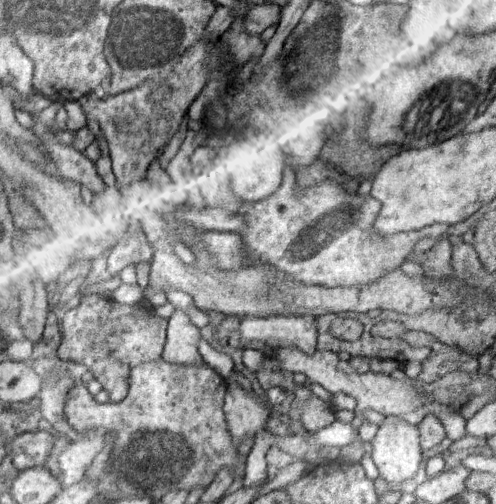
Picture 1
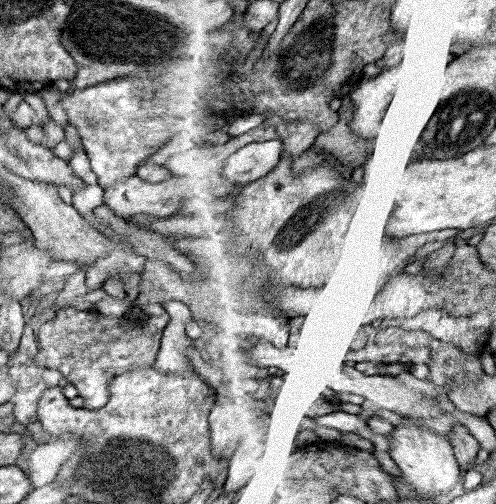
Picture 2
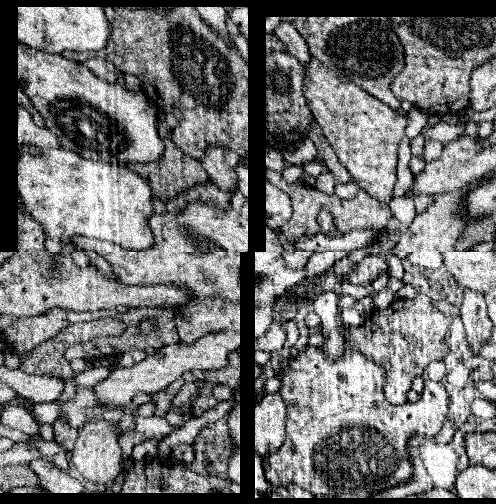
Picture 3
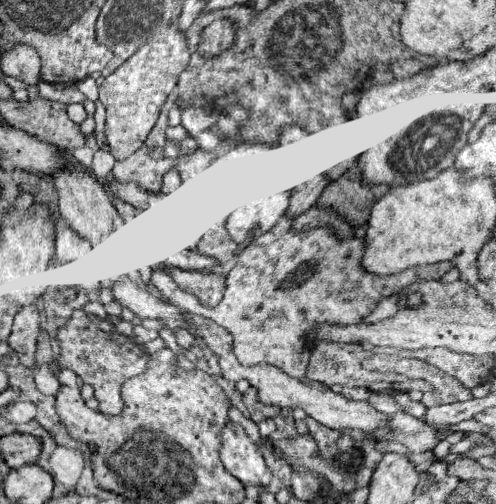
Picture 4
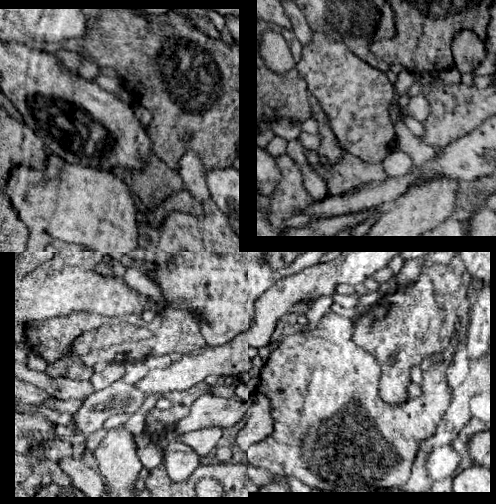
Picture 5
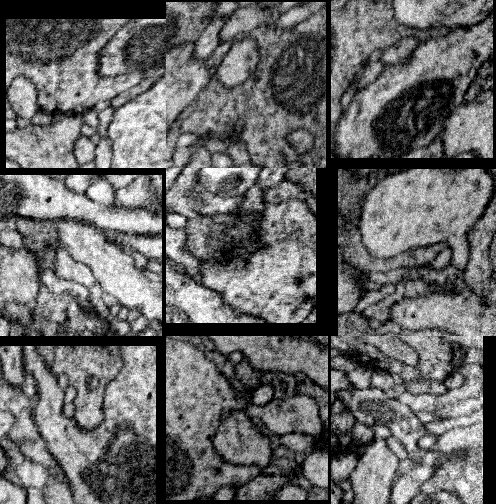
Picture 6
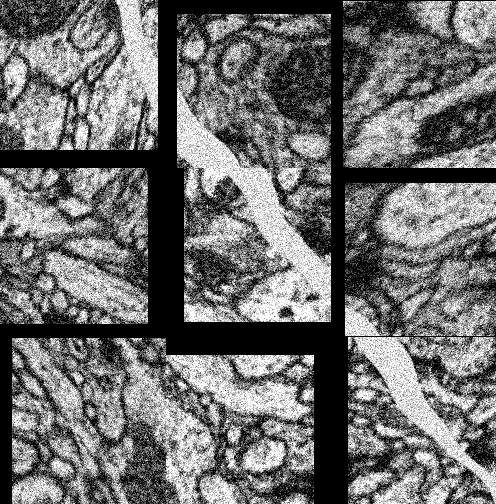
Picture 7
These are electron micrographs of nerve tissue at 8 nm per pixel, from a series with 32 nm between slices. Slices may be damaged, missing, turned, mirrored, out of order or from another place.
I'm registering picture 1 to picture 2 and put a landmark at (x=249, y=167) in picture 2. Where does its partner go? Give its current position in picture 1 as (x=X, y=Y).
(x=253, y=184)

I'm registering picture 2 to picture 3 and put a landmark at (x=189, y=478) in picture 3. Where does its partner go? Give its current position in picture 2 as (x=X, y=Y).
(x=296, y=459)

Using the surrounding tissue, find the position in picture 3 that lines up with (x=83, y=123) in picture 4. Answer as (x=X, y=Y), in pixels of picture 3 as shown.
(x=423, y=164)

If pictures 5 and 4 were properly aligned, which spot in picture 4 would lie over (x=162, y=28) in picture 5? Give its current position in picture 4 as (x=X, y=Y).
(x=338, y=5)

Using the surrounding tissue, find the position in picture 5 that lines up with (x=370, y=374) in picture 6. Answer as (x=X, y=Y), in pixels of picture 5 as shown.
(x=128, y=368)

